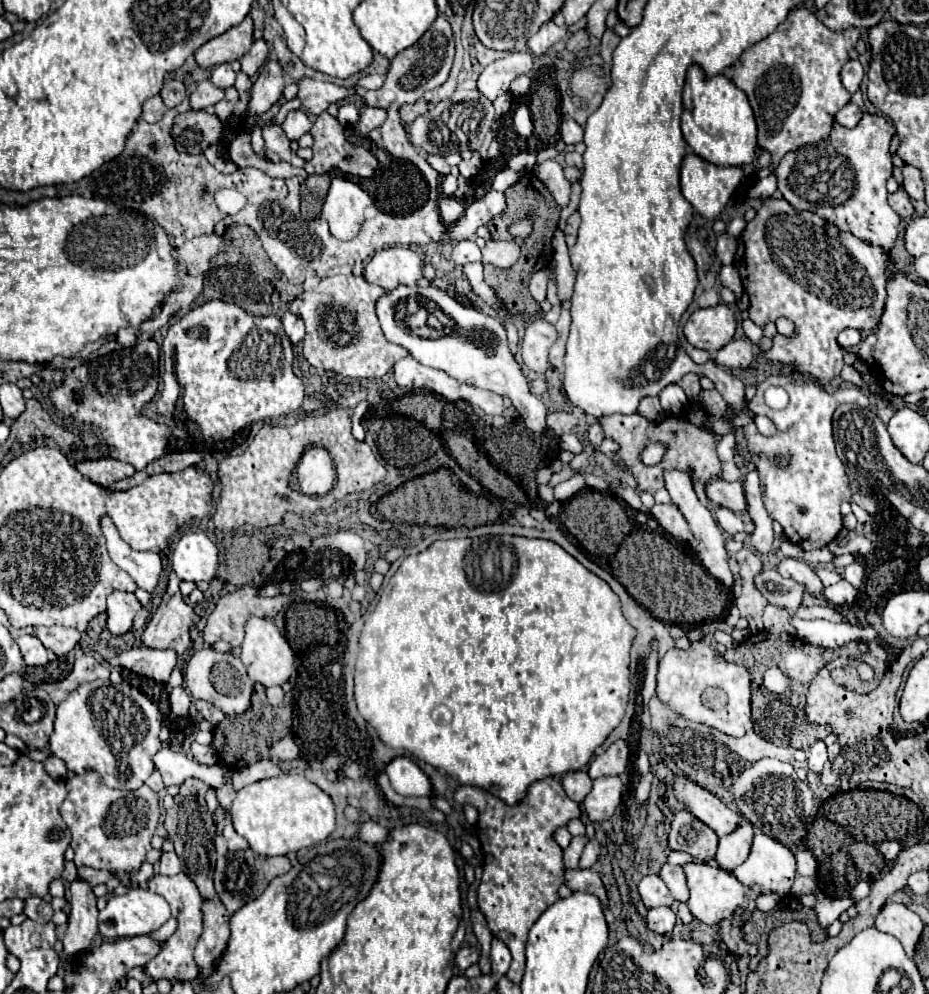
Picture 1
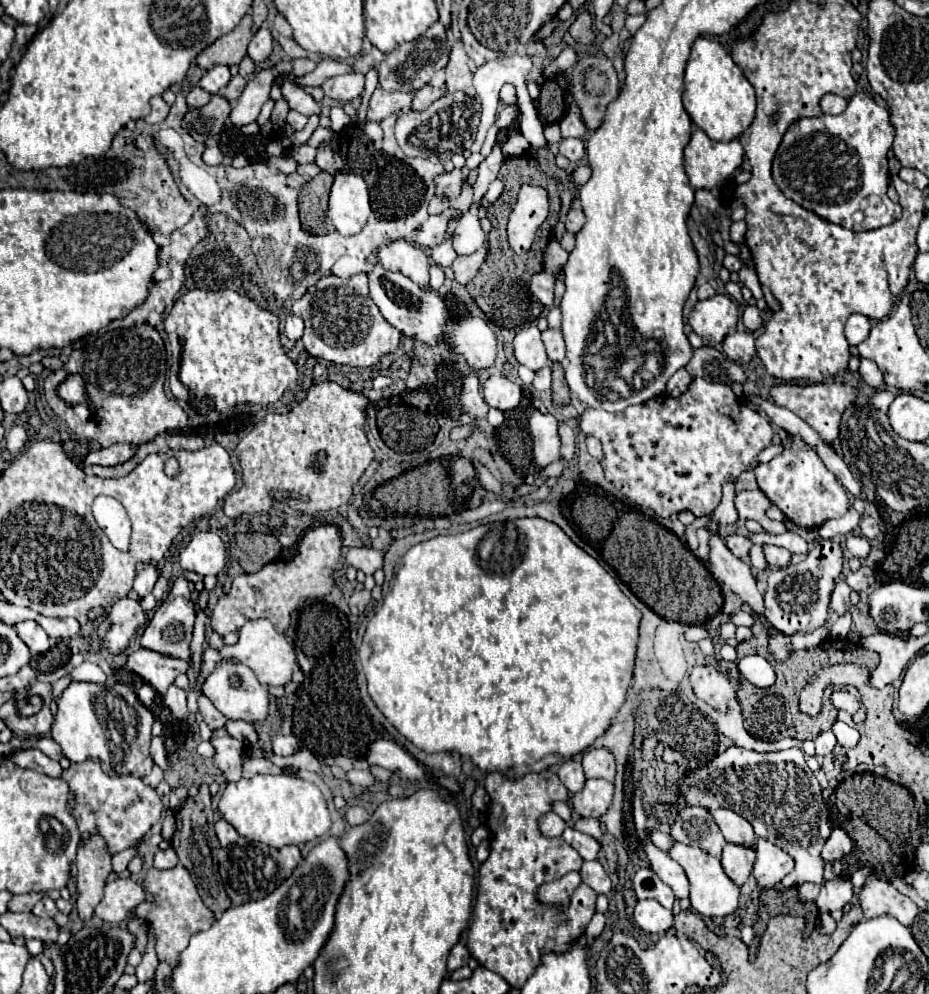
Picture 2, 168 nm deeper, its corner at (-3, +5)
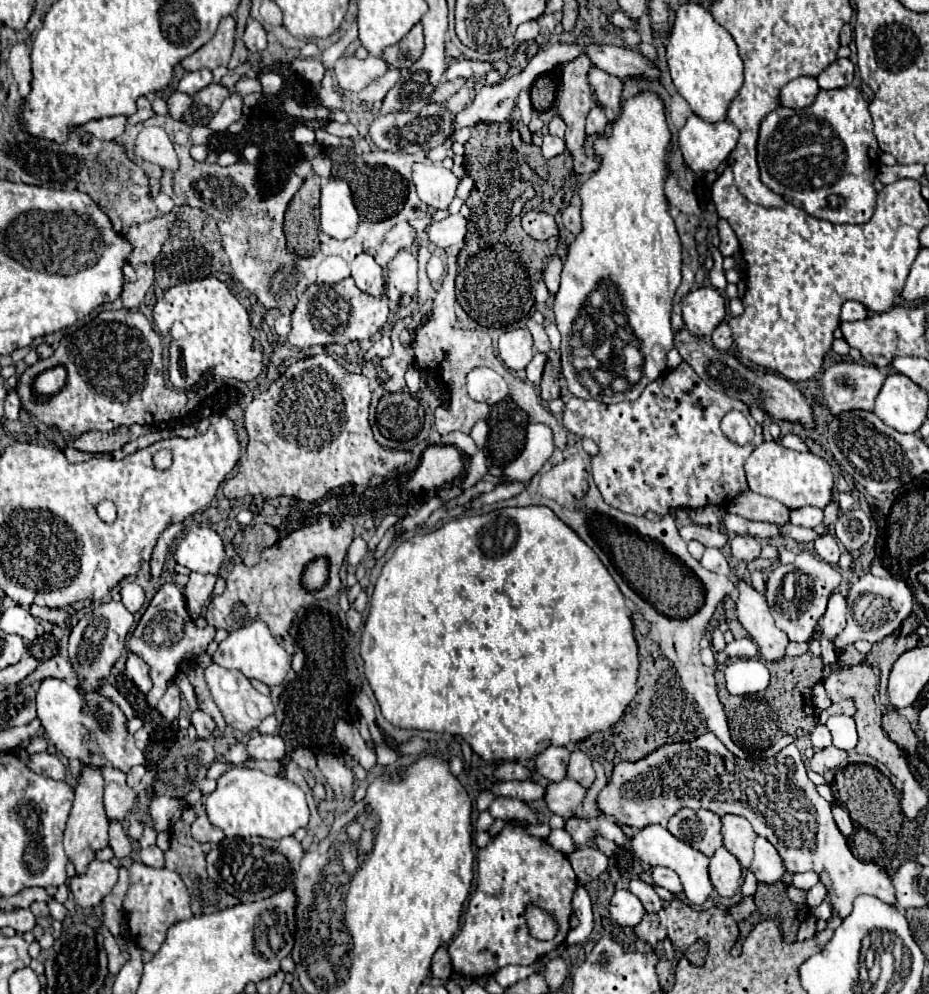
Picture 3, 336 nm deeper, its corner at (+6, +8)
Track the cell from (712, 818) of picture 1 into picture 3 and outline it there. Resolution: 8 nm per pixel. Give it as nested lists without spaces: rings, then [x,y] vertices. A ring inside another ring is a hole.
[[[724,815],[720,819],[722,819],[724,847],[740,861],[742,869],[748,869],[752,863],[752,845],[756,839],[752,825],[738,815]]]

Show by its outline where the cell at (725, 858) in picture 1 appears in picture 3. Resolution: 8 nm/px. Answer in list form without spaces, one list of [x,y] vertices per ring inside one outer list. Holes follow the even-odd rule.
[[[720,847],[710,857],[710,881],[720,897],[734,897],[742,885],[742,867],[738,859]]]

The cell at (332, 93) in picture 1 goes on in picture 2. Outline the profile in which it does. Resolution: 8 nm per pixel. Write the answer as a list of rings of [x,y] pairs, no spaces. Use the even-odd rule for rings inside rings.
[[[357,72],[335,76],[335,78],[329,78],[321,84],[327,98],[341,100],[341,102],[349,102],[349,100],[361,96],[363,86],[365,86],[365,76],[357,74]]]

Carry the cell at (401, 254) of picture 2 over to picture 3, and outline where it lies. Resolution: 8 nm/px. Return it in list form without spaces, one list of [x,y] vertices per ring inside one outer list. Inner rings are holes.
[[[398,251],[396,257],[388,263],[388,299],[392,307],[408,305],[416,295],[418,287],[418,261],[408,251]]]

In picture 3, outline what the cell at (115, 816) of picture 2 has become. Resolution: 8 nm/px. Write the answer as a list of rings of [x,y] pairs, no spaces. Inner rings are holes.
[[[104,767],[104,807],[108,819],[122,821],[136,801],[134,789],[126,785],[126,775],[120,769]]]

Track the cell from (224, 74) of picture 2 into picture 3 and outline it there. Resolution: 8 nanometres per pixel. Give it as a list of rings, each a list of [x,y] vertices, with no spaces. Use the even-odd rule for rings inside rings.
[[[202,69],[202,71],[186,73],[182,77],[182,81],[178,83],[178,91],[186,93],[186,95],[196,95],[200,89],[204,89],[210,83],[212,83],[212,73],[208,69]]]

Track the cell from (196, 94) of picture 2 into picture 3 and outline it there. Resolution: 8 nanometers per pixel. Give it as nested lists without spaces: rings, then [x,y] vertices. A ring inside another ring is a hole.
[[[176,91],[176,93],[172,93],[170,97],[168,97],[168,113],[170,113],[170,117],[172,119],[182,119],[182,115],[184,115],[184,111],[190,107],[190,103],[192,103],[192,97],[190,95],[182,95],[180,91]]]

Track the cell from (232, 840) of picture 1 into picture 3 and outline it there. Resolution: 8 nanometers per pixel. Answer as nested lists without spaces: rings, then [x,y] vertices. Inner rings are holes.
[[[200,813],[196,821],[192,823],[192,837],[198,843],[220,843],[224,839],[222,831],[218,831],[206,817],[206,813]]]

